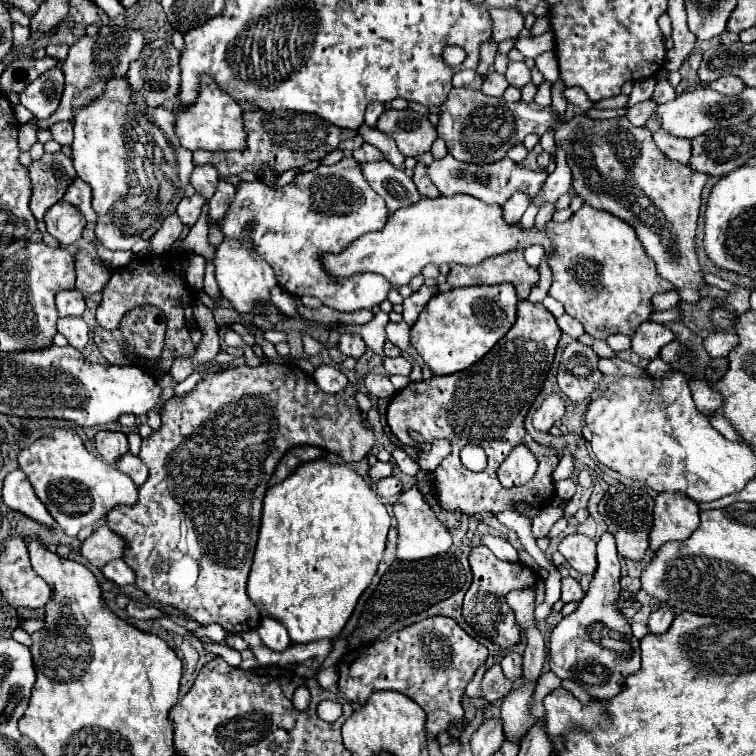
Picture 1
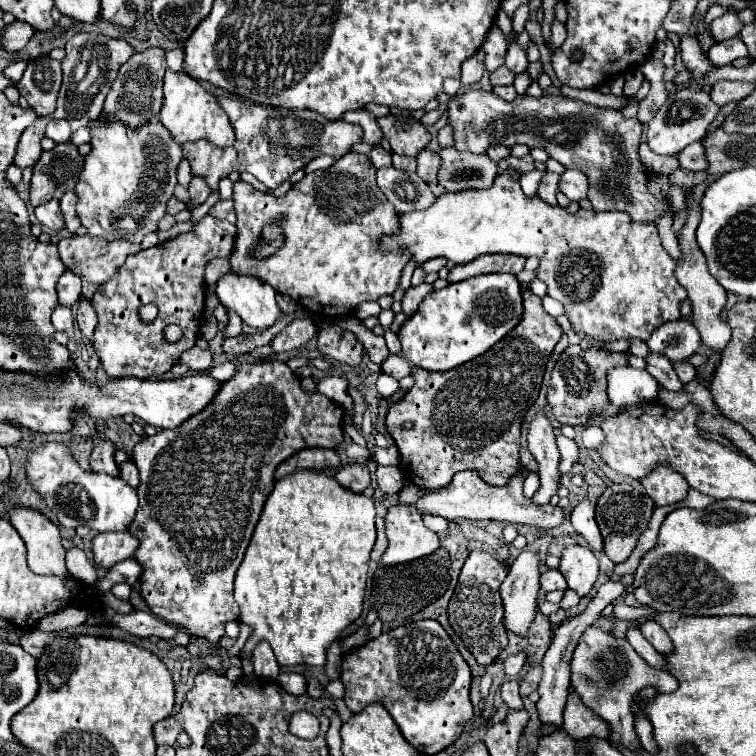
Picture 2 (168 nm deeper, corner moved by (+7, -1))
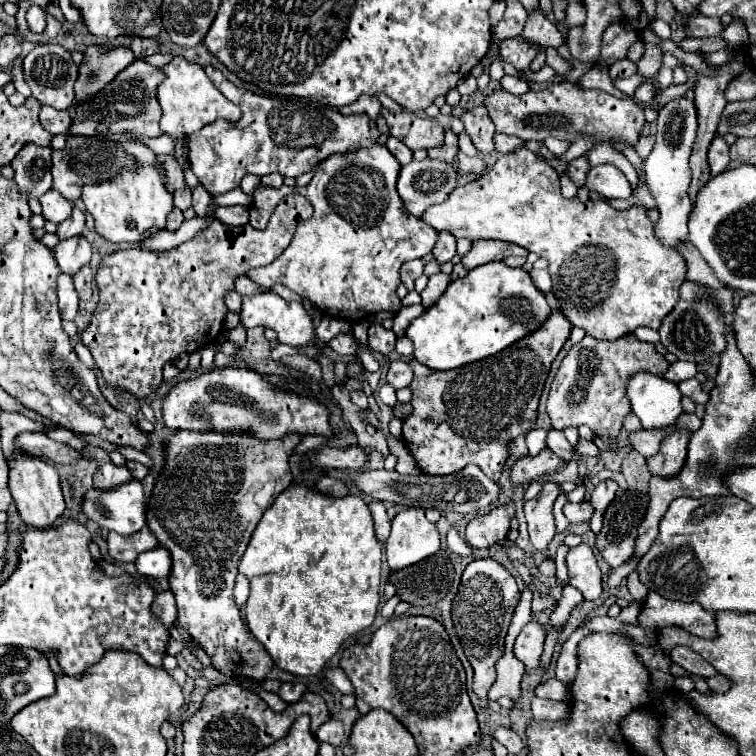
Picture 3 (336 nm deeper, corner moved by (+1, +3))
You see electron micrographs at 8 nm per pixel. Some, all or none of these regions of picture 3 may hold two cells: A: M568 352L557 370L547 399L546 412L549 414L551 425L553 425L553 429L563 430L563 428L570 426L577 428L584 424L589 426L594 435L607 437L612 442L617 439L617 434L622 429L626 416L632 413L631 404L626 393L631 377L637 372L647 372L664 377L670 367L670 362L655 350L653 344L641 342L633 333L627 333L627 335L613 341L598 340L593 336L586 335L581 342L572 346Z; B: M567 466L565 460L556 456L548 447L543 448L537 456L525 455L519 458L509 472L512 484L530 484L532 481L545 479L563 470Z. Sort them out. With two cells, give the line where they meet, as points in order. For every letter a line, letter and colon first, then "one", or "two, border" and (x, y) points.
A: one
B: one

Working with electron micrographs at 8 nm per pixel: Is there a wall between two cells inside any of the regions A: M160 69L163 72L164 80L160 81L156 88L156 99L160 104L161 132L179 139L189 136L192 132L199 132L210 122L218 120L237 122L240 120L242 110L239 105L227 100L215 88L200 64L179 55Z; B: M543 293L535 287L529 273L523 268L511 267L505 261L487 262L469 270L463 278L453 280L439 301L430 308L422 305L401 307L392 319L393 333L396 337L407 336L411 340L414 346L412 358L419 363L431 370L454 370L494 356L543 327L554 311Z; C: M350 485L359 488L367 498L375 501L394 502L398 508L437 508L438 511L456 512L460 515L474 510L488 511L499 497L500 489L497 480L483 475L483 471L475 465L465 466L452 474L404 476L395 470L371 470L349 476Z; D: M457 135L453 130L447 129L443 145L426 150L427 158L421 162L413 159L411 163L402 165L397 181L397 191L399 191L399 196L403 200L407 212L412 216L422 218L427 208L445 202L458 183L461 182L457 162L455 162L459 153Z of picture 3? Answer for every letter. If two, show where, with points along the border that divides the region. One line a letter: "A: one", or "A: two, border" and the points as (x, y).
A: one
B: two, border (426, 308), (406, 328), (406, 335)
C: one
D: two, border (427, 157), (441, 159), (454, 162)

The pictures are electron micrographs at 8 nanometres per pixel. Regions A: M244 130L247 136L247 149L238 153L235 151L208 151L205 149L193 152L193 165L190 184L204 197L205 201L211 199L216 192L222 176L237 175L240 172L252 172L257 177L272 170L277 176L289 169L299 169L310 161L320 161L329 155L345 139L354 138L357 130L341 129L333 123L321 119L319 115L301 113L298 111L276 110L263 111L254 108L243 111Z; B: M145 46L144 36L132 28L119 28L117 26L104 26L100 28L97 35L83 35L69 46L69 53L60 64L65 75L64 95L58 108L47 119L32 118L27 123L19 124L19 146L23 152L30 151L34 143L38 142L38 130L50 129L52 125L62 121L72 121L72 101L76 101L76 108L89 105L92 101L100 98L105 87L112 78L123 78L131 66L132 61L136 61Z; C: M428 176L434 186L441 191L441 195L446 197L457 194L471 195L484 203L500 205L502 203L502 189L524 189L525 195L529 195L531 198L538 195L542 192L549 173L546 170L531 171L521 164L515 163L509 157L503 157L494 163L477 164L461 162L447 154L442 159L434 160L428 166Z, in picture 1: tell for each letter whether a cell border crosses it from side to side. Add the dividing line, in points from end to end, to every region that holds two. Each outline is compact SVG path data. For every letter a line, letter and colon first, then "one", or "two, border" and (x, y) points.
A: two, border (195, 166), (205, 163), (211, 164), (221, 177)
B: one
C: one

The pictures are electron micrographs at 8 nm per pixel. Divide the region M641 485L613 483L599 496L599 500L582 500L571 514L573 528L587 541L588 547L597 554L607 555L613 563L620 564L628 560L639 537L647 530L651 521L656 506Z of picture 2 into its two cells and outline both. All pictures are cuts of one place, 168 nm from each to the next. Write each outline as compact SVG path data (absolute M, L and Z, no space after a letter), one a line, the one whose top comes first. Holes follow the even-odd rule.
M625 482L613 483L596 501L595 516L603 537L603 554L607 555L613 563L620 564L628 560L639 537L647 530L651 521L651 515L656 506L641 485L631 486Z
M582 500L573 509L570 521L577 533L587 541L588 547L591 547L597 554L603 554L604 542L599 525L596 522L595 511L596 501Z

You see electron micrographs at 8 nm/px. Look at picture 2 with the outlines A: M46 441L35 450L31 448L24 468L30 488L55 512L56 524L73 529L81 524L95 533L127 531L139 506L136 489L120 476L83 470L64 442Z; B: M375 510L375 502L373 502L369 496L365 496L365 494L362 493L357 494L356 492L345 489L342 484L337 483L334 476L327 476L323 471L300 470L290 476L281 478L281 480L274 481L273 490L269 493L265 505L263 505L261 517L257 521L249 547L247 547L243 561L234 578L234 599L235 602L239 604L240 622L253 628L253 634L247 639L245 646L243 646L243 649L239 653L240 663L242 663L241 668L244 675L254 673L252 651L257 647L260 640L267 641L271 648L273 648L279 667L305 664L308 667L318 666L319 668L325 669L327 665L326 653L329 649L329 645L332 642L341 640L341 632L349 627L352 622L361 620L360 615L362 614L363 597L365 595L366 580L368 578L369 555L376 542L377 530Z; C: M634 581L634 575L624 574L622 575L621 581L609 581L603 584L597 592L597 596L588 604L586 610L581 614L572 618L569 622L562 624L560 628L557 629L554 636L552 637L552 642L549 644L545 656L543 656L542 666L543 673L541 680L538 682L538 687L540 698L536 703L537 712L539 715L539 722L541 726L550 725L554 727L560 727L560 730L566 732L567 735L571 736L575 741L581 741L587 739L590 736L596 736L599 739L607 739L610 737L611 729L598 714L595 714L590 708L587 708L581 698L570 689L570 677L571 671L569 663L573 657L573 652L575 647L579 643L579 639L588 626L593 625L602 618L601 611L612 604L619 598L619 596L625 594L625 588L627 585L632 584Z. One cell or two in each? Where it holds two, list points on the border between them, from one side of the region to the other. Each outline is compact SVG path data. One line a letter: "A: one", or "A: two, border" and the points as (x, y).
A: one
B: one
C: two, border (570, 689), (566, 696), (563, 721), (560, 726)

